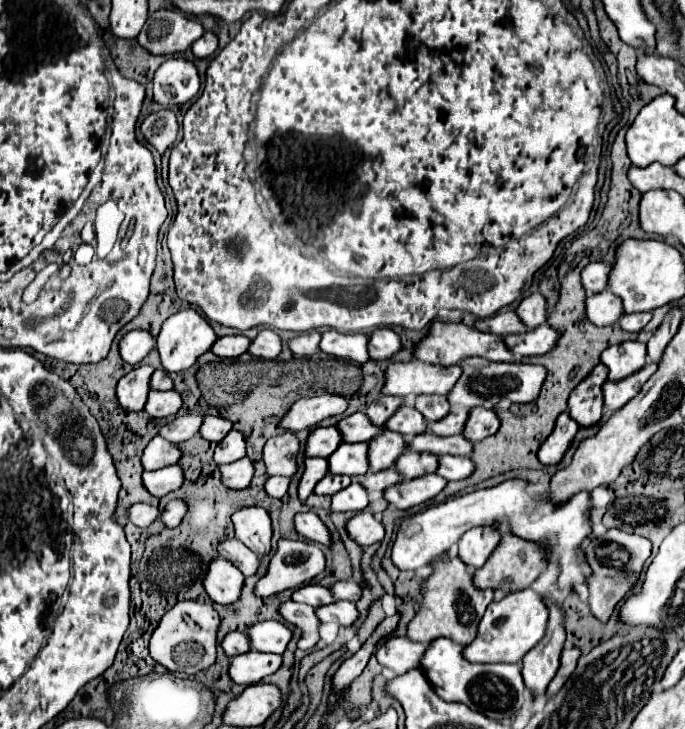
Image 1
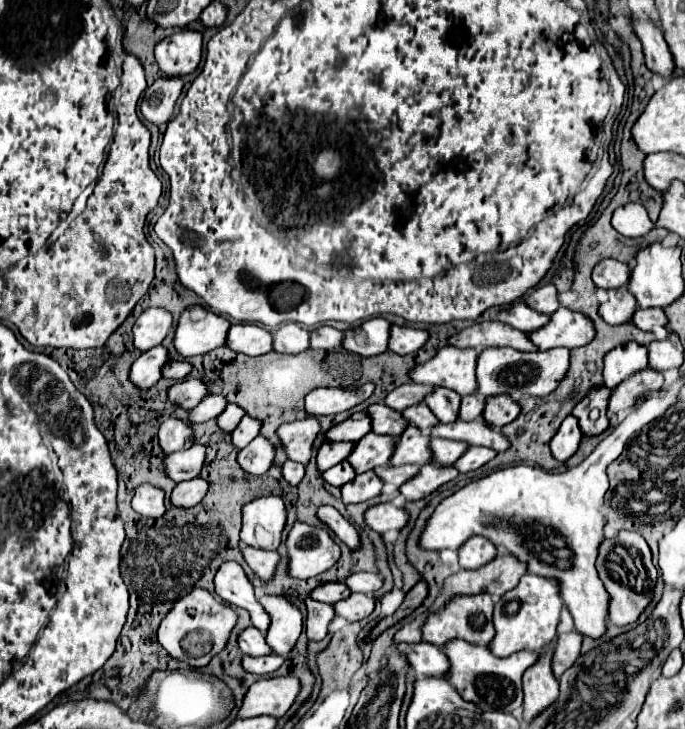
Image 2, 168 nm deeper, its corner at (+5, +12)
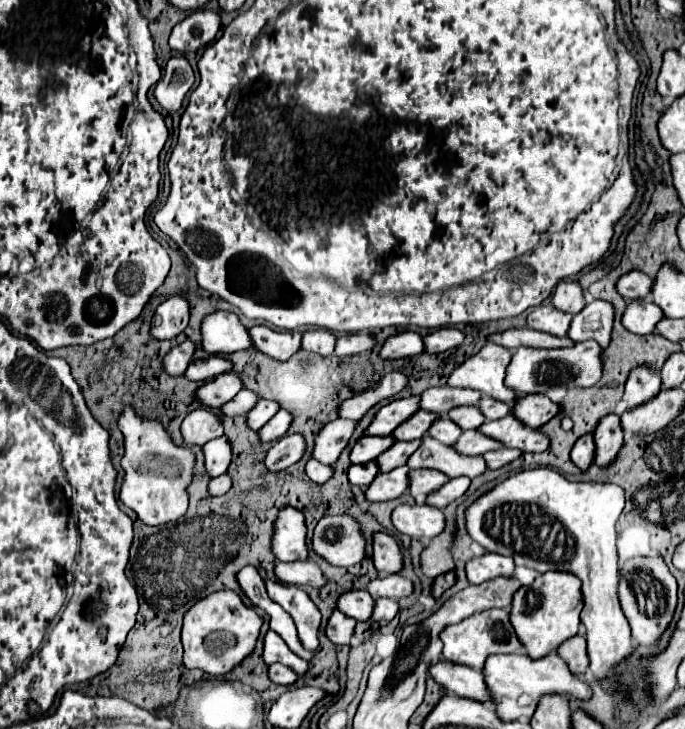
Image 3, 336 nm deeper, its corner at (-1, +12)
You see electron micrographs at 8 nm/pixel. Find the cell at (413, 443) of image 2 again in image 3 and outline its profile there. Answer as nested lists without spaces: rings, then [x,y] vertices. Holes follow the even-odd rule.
[[[431,436],[423,438],[423,446],[415,454],[411,454],[407,466],[411,470],[433,468],[433,470],[445,472],[449,478],[455,478],[455,476],[477,478],[487,470],[483,456],[463,456],[453,448],[439,444]]]

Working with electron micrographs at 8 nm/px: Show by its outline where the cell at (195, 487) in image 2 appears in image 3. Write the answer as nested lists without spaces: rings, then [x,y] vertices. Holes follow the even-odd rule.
[[[223,474],[223,476],[217,476],[217,478],[213,478],[213,480],[209,482],[209,492],[211,492],[213,496],[221,496],[221,494],[225,494],[231,486],[233,486],[233,480],[231,480],[227,474]]]

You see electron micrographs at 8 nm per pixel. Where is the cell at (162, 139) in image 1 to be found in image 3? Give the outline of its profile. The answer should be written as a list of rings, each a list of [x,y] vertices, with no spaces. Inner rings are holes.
[[[183,54],[171,56],[165,66],[163,78],[155,86],[155,98],[167,112],[173,114],[181,108],[183,98],[191,90],[193,82],[195,82],[193,68],[185,60],[185,56]]]

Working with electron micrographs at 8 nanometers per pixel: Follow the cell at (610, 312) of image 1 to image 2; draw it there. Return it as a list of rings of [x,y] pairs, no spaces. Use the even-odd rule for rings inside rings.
[[[625,288],[607,290],[607,294],[609,294],[609,300],[599,304],[601,318],[607,324],[625,324],[625,322],[629,322],[633,312],[635,312],[635,298],[629,296],[629,292]]]

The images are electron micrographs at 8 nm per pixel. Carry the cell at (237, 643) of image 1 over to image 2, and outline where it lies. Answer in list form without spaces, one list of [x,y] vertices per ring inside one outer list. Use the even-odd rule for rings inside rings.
[[[253,626],[245,628],[239,634],[237,644],[239,644],[241,652],[243,654],[249,654],[249,656],[265,656],[265,654],[271,654],[271,648],[265,642],[265,634],[257,632],[257,628],[253,628]]]

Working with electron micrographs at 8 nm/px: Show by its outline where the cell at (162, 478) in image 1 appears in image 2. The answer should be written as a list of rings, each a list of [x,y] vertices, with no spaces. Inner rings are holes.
[[[193,444],[187,450],[179,450],[165,456],[163,468],[173,482],[183,482],[183,480],[191,480],[199,476],[203,460],[205,460],[205,446]]]

